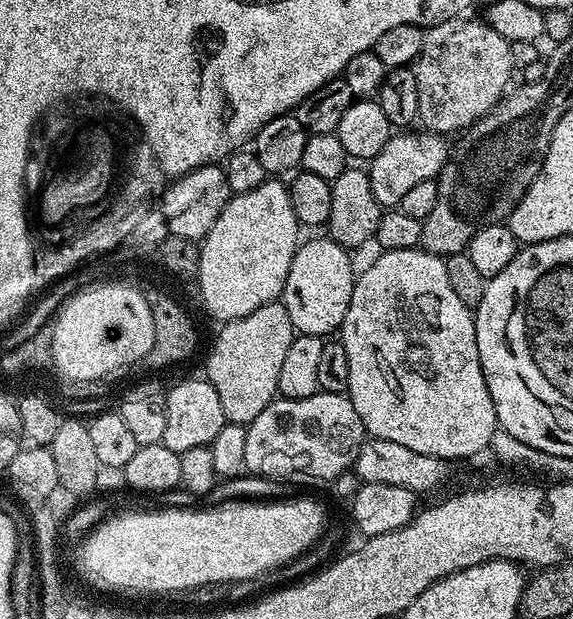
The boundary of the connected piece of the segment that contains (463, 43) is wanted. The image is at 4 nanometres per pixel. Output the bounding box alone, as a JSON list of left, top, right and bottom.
[415,16,515,136]

